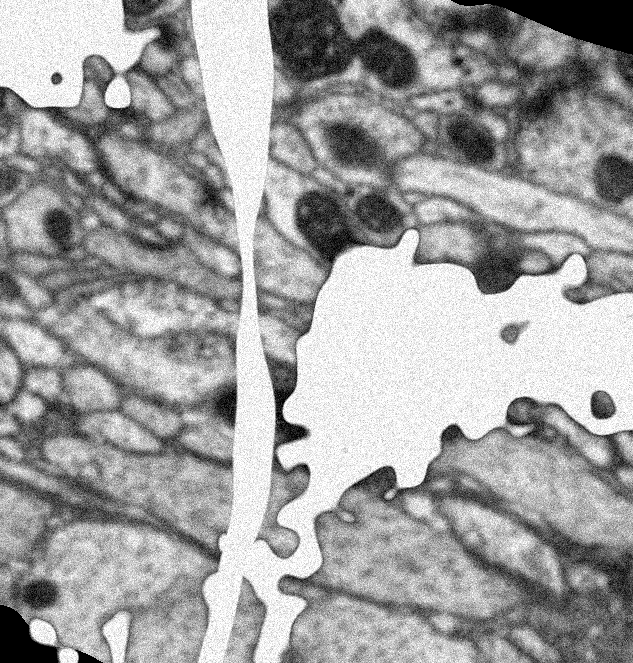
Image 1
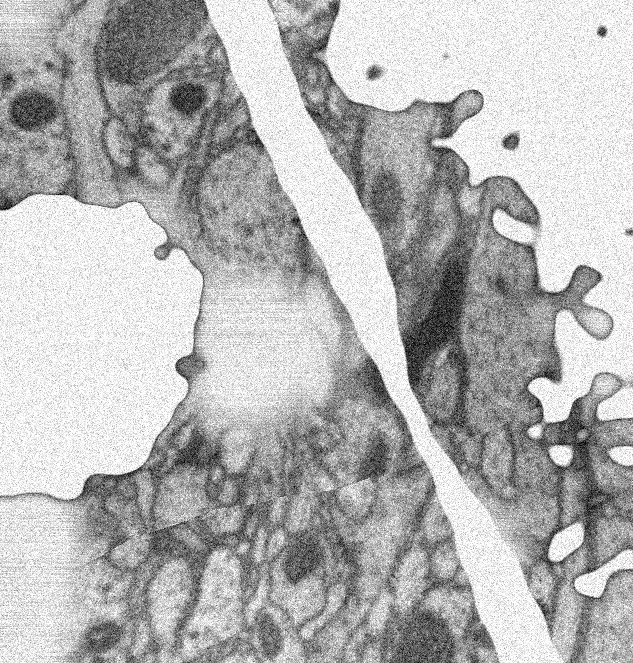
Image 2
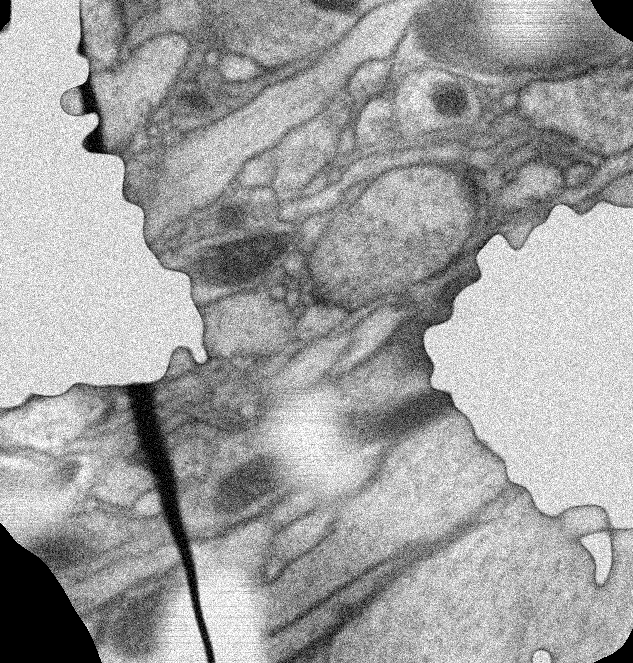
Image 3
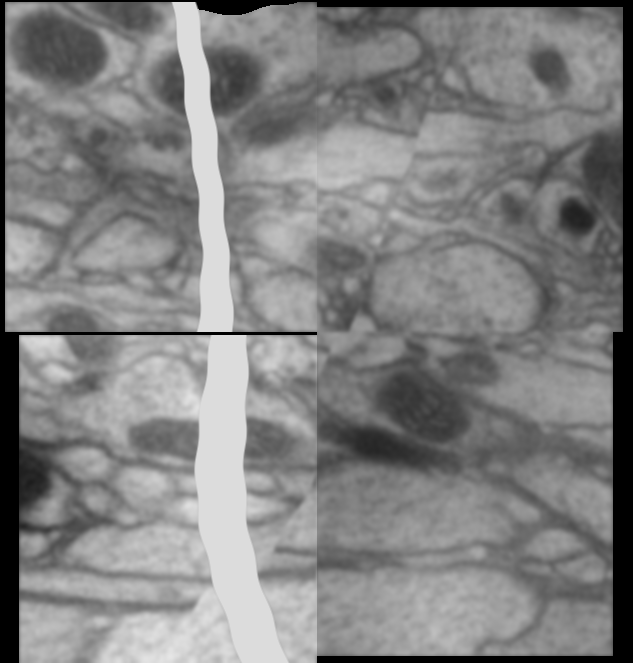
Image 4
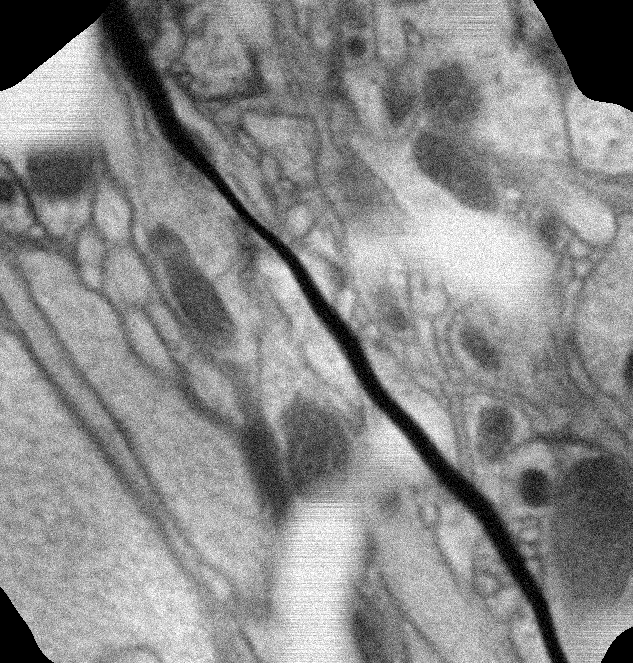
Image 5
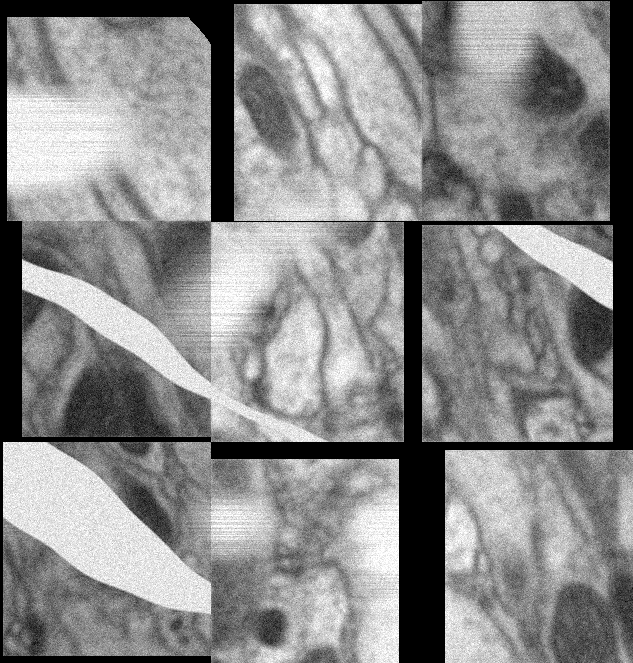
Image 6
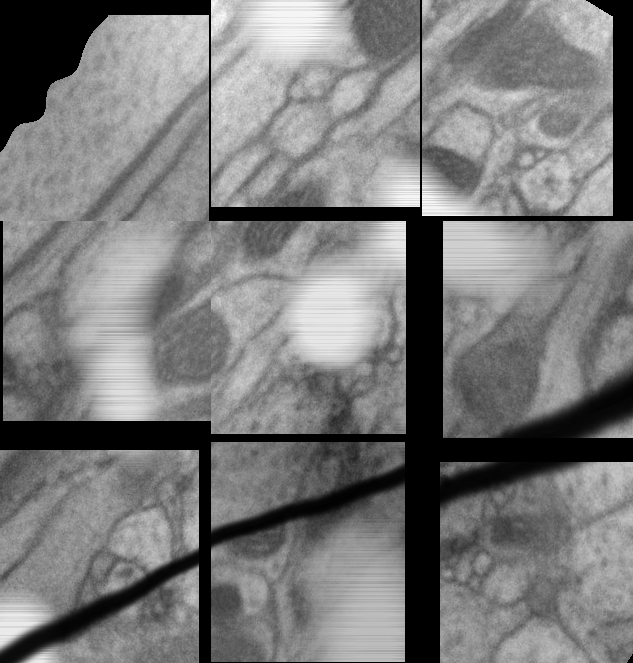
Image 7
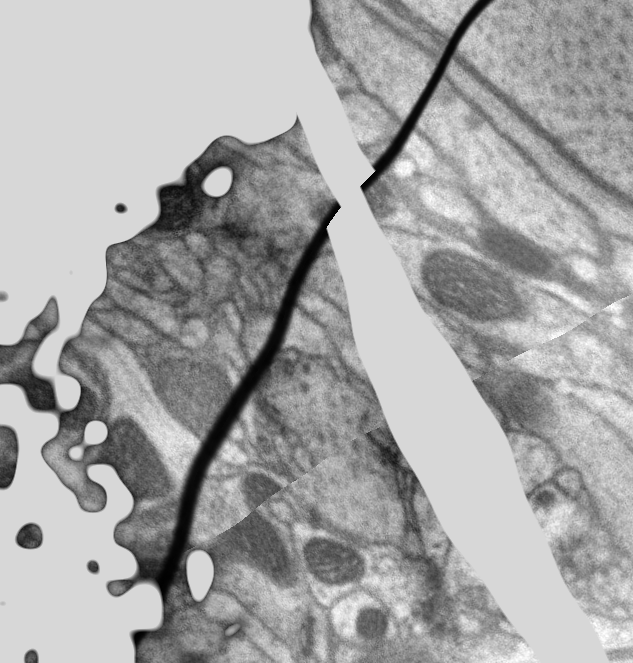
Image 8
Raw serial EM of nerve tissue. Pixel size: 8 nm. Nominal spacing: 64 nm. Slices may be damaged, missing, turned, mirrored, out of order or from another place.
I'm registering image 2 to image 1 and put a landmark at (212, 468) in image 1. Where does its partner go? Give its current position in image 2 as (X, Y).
(466, 390)

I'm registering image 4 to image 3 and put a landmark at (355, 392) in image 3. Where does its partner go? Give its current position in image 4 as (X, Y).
(337, 390)

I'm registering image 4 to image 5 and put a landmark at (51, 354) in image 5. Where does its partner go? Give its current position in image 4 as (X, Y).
(163, 593)

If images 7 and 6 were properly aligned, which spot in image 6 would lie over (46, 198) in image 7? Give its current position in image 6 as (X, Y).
(146, 123)

